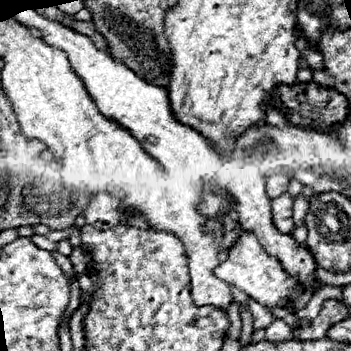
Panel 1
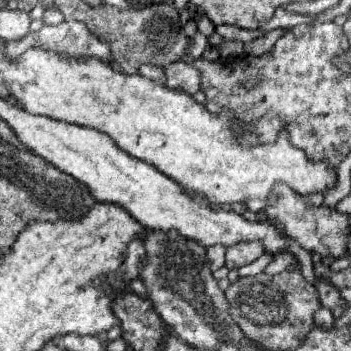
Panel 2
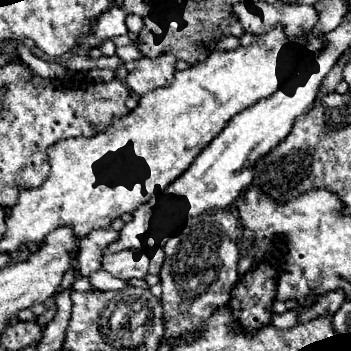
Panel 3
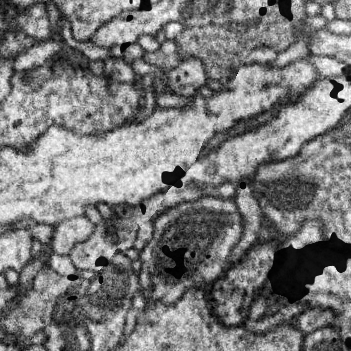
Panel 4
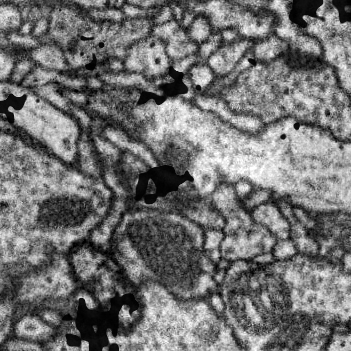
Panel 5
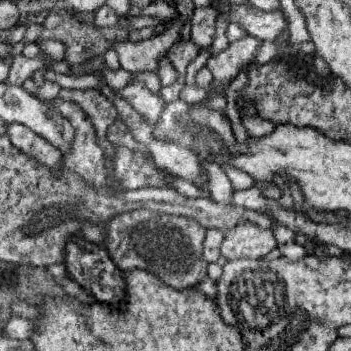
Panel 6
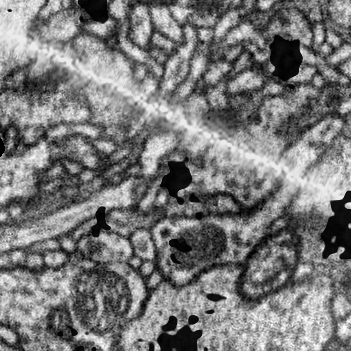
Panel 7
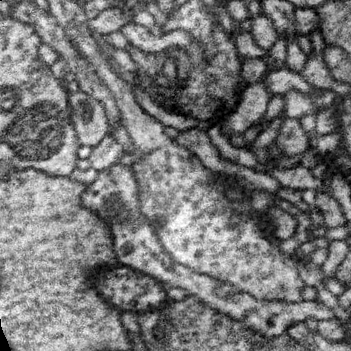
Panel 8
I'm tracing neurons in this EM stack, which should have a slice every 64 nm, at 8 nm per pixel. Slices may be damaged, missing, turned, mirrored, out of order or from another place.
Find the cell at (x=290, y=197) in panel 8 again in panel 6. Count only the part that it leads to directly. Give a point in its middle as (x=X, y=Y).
(x=151, y=81)

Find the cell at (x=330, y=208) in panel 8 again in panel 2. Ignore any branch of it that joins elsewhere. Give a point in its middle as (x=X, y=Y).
(x=179, y=75)

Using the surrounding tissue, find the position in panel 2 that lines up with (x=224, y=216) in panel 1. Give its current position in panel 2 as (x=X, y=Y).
(x=225, y=201)

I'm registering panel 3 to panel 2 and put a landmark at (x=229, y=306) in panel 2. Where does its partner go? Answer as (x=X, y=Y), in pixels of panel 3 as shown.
(x=157, y=316)

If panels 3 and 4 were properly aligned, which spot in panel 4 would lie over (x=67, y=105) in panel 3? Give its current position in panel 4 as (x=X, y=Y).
(x=81, y=92)

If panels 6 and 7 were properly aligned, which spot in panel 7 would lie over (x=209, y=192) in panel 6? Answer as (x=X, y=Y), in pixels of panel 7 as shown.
(x=147, y=195)

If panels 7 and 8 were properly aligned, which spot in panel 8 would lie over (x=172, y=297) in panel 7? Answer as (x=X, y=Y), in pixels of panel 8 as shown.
(x=59, y=199)

